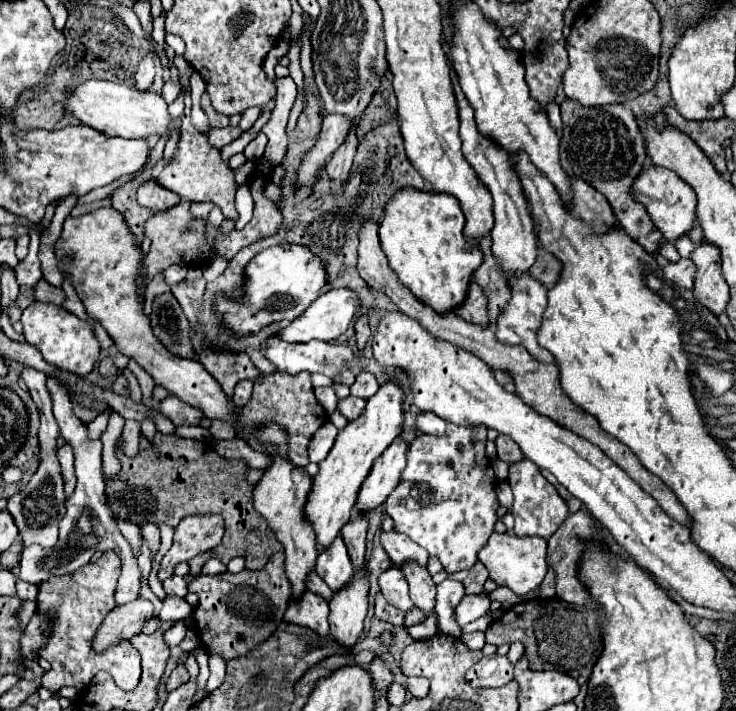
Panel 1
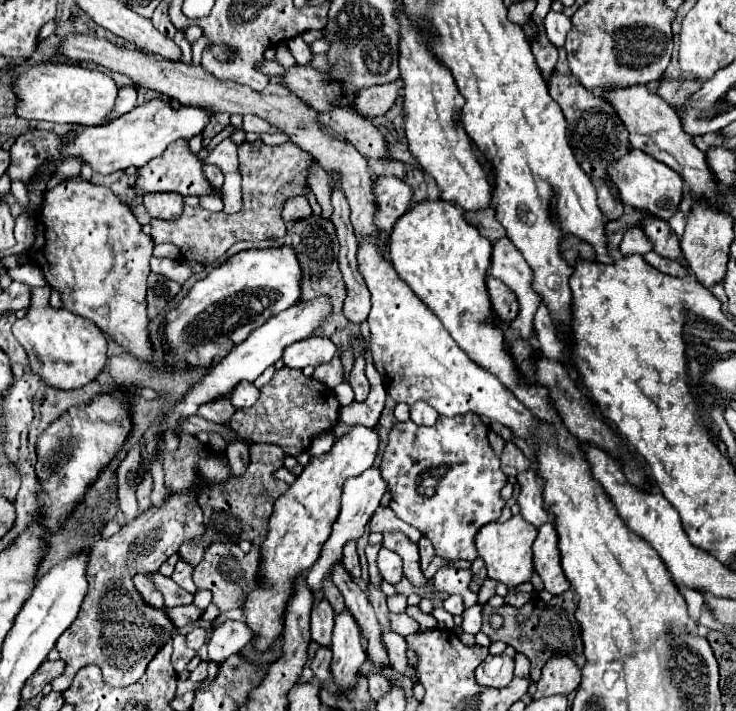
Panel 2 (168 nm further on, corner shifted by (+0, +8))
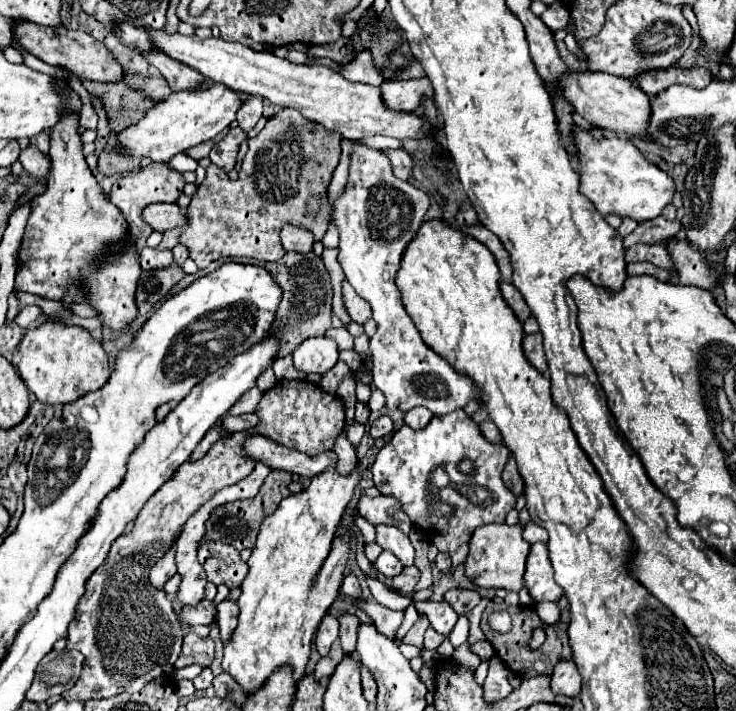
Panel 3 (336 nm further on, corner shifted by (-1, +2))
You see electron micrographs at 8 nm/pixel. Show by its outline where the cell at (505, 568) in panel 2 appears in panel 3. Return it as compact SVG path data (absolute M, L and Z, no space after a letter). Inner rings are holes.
M483 525L473 531L469 541L469 555L465 559L465 575L477 587L493 587L505 591L521 591L523 589L523 573L525 573L525 559L529 555L531 545L523 539L523 527L517 525Z

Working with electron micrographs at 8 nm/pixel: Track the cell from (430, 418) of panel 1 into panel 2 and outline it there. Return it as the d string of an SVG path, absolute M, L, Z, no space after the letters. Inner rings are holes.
M420 401L420 403L414 403L410 407L410 419L416 425L432 425L438 419L438 413L436 413L436 409L432 409L424 401Z

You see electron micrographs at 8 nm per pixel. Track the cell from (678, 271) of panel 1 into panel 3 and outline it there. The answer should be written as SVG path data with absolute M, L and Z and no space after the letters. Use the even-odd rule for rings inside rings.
M629 263L627 265L627 275L651 275L659 281L667 281L669 279L669 273L651 265L651 263Z

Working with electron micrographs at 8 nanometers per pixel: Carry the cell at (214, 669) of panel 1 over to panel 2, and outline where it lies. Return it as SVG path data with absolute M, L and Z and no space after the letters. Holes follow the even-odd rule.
M226 621L212 631L208 639L208 659L222 663L230 655L238 653L246 643L254 639L252 629L242 621Z

